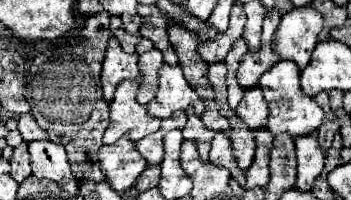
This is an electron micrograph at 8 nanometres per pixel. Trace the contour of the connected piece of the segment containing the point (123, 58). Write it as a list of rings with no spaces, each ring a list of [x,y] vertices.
[[[112,36],[108,40],[106,56],[102,62],[102,90],[104,90],[104,100],[112,102],[114,90],[120,82],[124,80],[134,80],[140,84],[140,70],[138,70],[138,54],[126,54],[118,40]]]

